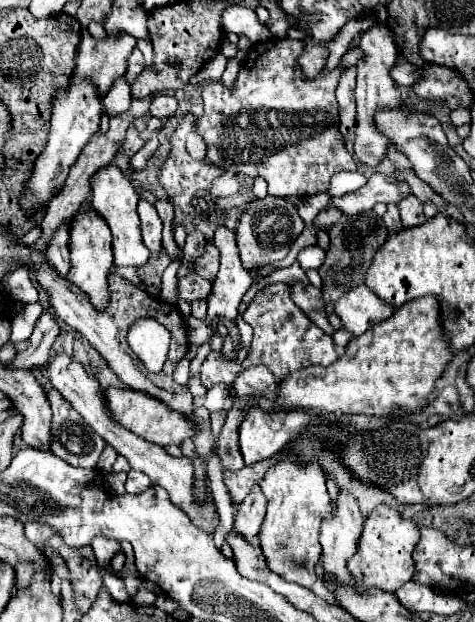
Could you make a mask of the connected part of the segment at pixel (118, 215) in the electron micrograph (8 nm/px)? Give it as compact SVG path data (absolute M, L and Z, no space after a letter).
M114 166L102 168L98 170L98 174L92 180L92 188L94 188L94 198L92 198L92 208L106 218L106 224L112 230L112 252L114 252L114 266L134 266L140 268L148 262L150 252L142 242L142 228L140 228L140 220L136 214L136 206L138 206L138 194L134 192L130 180Z

